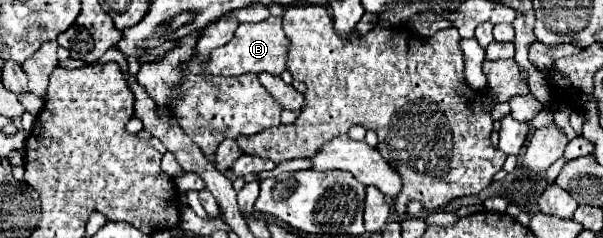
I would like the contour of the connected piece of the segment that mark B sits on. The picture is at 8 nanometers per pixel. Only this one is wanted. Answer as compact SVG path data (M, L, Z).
M270 17L262 23L242 23L234 33L234 39L224 47L218 47L210 53L210 59L198 69L206 75L244 75L244 73L270 73L280 75L286 69L286 53L288 53L288 39L282 29L280 17Z

